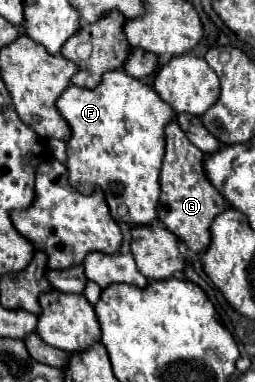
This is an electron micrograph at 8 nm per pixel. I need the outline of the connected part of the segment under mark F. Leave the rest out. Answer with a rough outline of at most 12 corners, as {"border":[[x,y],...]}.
{"border":[[112,70],[56,100],[68,182],[150,224],[176,112]]}

